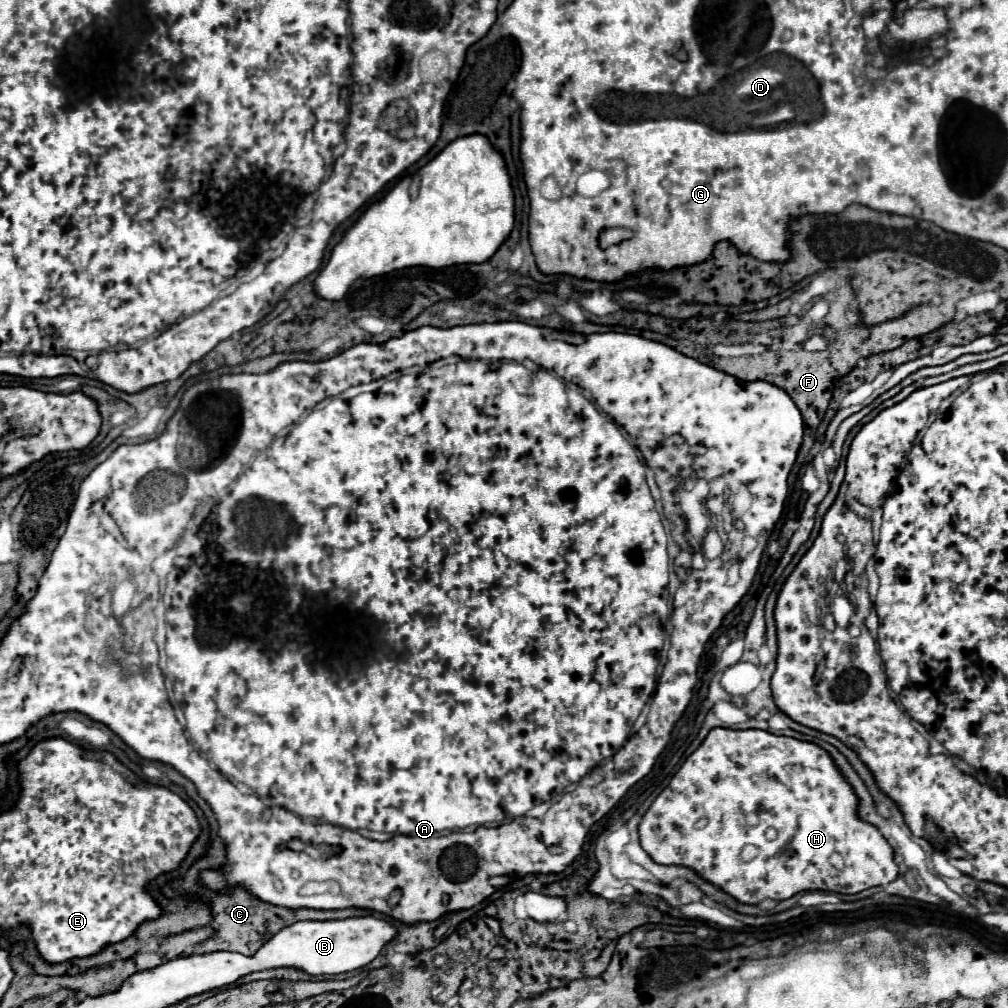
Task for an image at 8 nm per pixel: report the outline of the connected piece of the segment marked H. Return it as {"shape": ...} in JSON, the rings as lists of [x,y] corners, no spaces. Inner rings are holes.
{"shape":[[[712,728],[708,732],[708,736],[704,738],[704,742],[686,758],[682,768],[672,776],[670,784],[658,794],[658,798],[652,802],[648,812],[642,816],[642,822],[638,826],[638,834],[640,834],[640,846],[644,848],[644,852],[656,864],[688,866],[700,878],[704,878],[706,882],[712,882],[716,888],[728,892],[732,898],[736,898],[742,904],[760,904],[764,898],[772,898],[772,900],[780,902],[780,900],[792,898],[796,892],[806,892],[806,890],[838,892],[838,894],[858,894],[858,892],[868,890],[868,888],[886,886],[886,884],[894,882],[902,874],[898,864],[894,862],[894,848],[886,842],[886,838],[880,834],[880,830],[876,826],[860,820],[858,804],[860,802],[858,802],[858,796],[854,794],[854,788],[850,786],[846,776],[840,772],[840,768],[836,766],[834,758],[824,748],[816,746],[814,742],[796,740],[796,738],[790,738],[790,736],[778,736],[778,734],[772,734],[772,732],[766,732],[766,730],[754,730],[754,728],[750,728],[750,730]],[[750,814],[756,814],[756,818],[758,818],[758,822],[754,826],[750,826],[746,822],[746,818]],[[832,854],[840,854],[840,858],[844,860],[844,866],[840,870],[836,866],[832,866],[832,862],[830,862]]]}

